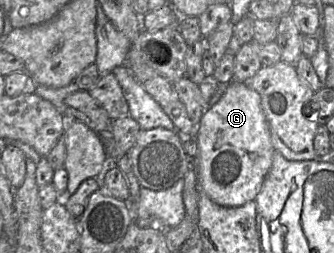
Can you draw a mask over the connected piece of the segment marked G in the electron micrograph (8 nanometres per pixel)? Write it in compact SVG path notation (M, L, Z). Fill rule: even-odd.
M233 80L220 100L207 109L197 131L197 179L202 191L223 207L254 201L262 188L275 149L260 95L246 83Z

